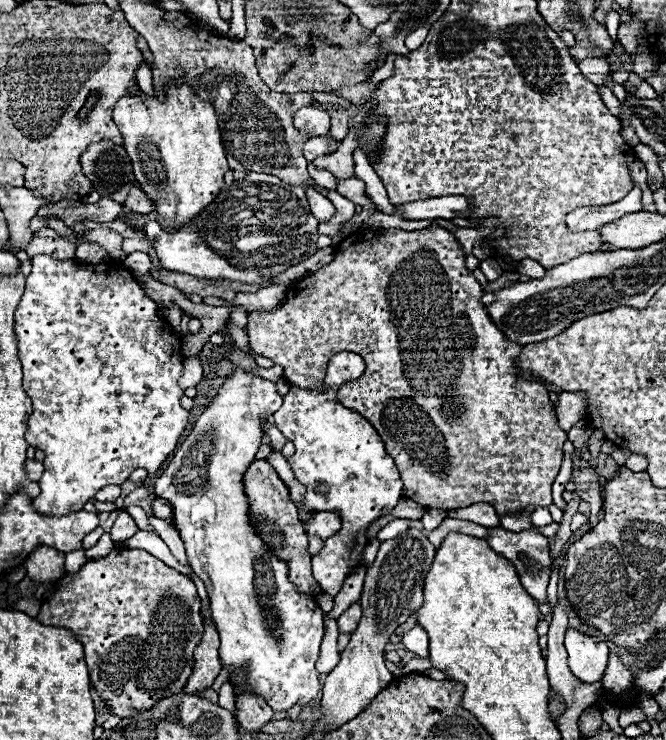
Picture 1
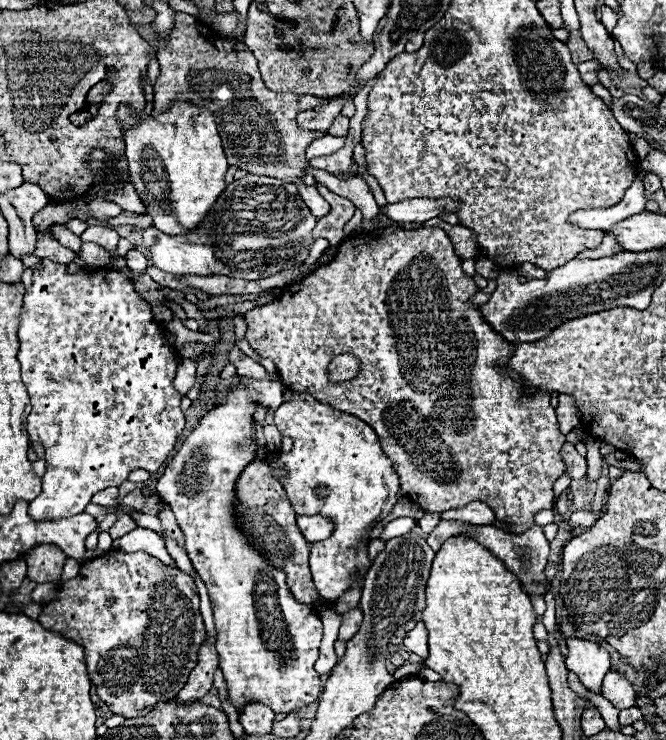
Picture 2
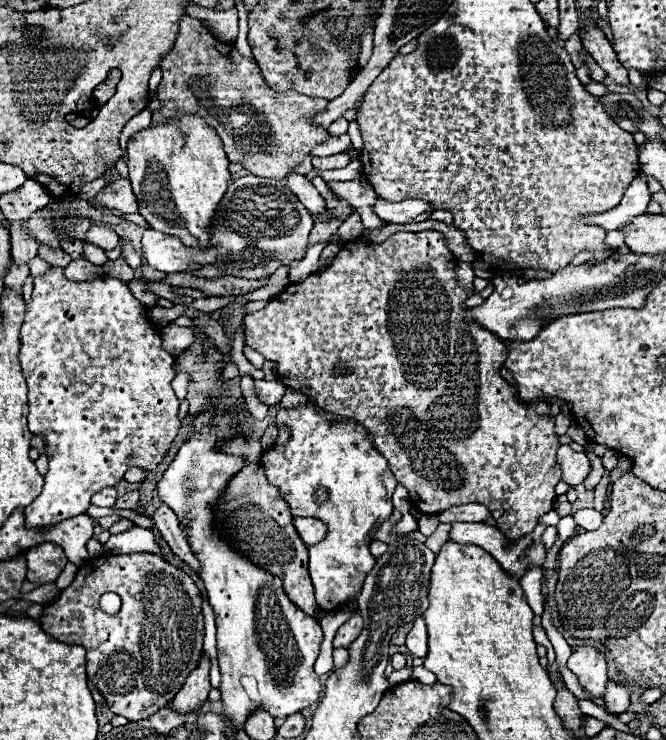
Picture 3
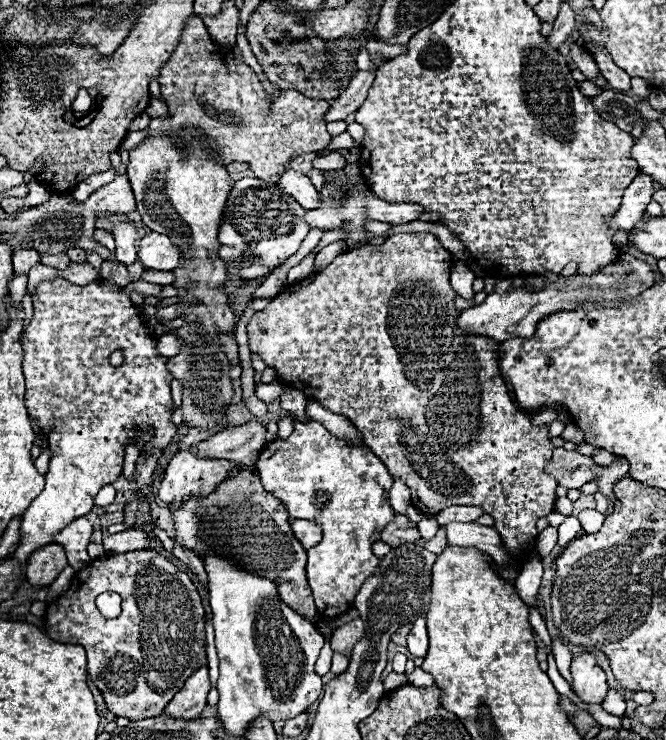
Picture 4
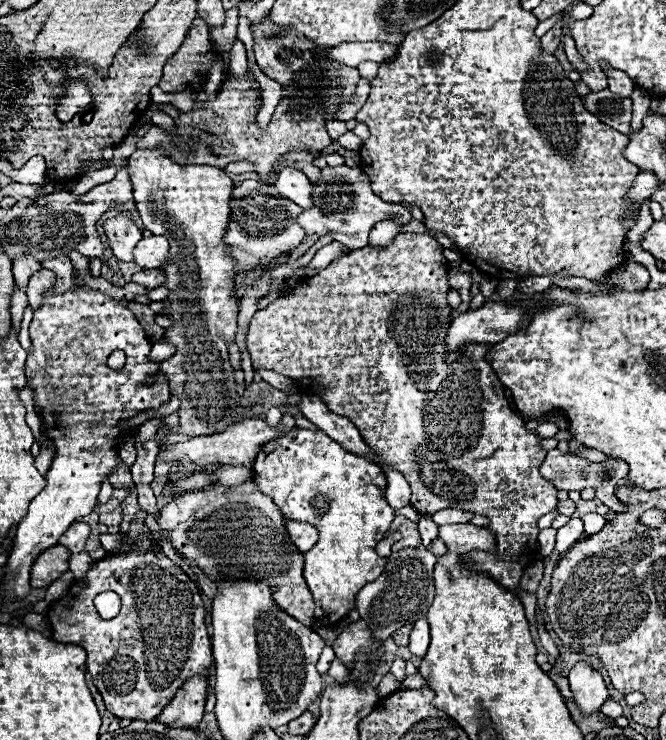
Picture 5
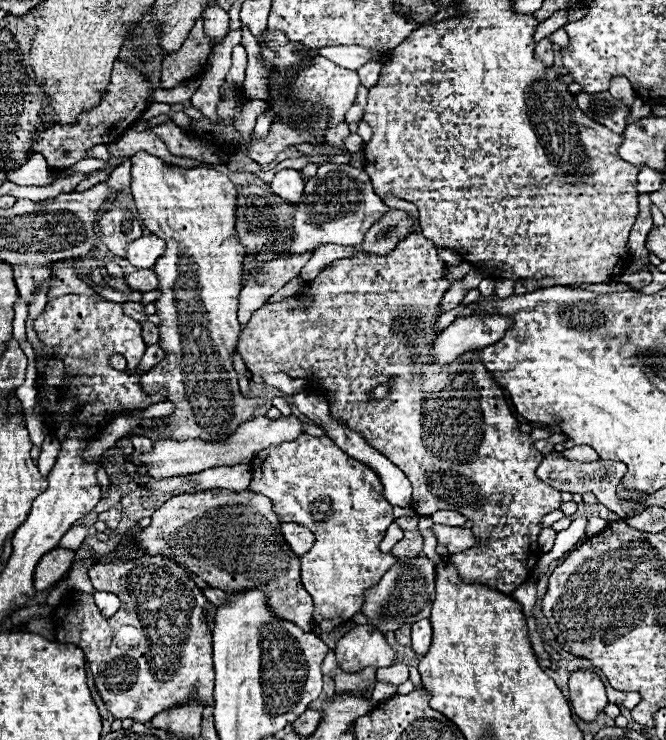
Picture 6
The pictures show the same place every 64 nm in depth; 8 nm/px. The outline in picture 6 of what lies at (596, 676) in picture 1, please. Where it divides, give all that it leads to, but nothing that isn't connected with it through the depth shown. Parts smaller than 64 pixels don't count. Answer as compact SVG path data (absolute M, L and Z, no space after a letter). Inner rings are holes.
M582 668L572 672L568 680L568 690L574 712L586 722L592 722L608 704L606 688L596 672Z

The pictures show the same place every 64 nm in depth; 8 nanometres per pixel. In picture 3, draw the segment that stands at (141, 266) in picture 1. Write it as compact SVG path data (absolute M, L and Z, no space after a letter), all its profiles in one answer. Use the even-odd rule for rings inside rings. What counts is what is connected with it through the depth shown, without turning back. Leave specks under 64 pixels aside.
M124 242L124 250L122 250L122 258L128 262L130 268L140 268L142 266L142 256L132 248L130 242Z

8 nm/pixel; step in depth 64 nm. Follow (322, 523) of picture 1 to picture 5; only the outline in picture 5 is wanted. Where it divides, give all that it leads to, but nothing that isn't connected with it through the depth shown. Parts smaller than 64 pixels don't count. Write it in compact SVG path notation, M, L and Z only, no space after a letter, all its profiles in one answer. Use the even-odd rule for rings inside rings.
M288 520L286 522L286 530L290 534L290 538L294 540L294 544L298 546L300 552L308 552L316 542L318 542L318 530L306 522L296 522L296 520Z

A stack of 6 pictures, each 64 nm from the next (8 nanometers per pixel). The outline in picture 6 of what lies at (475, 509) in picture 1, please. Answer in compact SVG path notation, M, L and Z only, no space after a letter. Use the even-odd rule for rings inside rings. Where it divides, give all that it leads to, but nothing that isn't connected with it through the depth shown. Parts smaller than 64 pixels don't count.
M438 510L430 518L434 520L434 524L444 524L444 526L462 526L466 522L466 516L454 510Z

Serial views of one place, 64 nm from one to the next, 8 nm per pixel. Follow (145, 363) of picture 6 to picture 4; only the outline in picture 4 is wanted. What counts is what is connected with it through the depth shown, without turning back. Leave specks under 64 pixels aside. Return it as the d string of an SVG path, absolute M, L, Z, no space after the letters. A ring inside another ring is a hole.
M166 330L160 338L158 338L158 352L160 356L176 356L182 350L182 342L180 338L176 338L176 330Z

